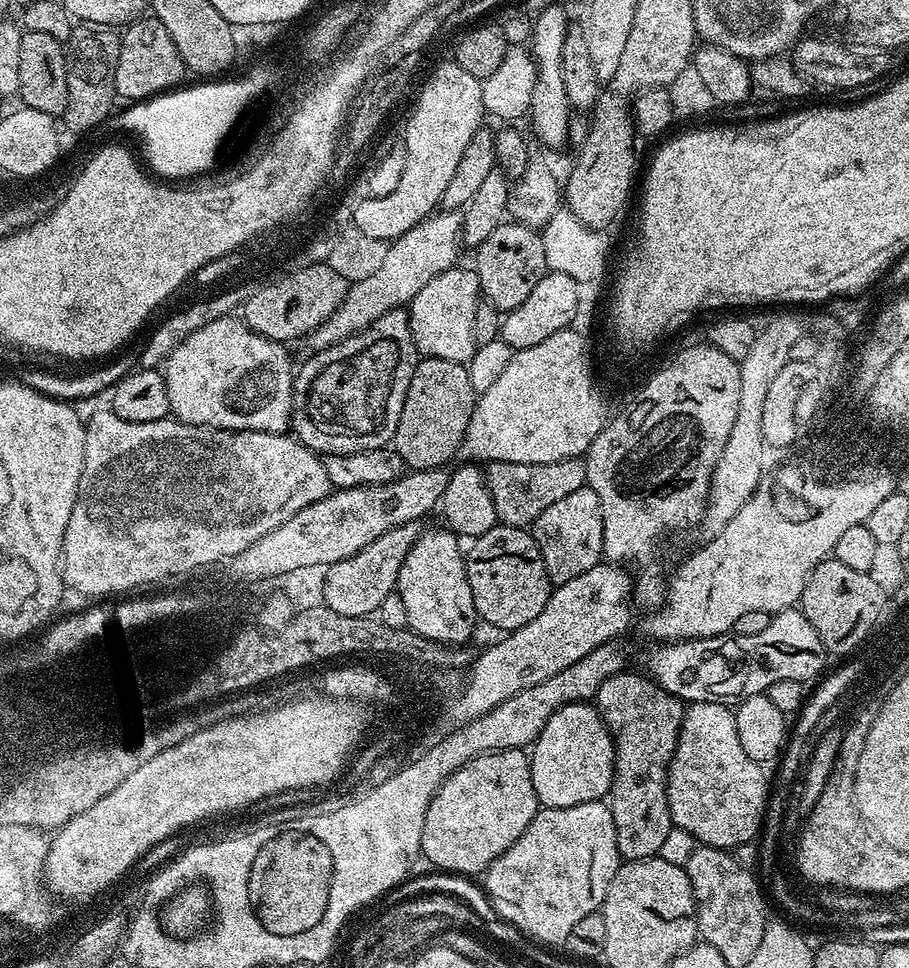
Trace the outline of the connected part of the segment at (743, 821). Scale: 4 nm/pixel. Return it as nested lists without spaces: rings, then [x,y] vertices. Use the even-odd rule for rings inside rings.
[[[711,700],[710,702],[698,702],[697,704],[689,703],[687,707],[684,709],[684,717],[682,718],[682,726],[680,727],[680,733],[678,734],[678,742],[676,743],[676,749],[674,750],[674,758],[668,764],[668,805],[670,806],[670,814],[672,815],[672,823],[675,827],[681,828],[682,830],[686,830],[686,834],[690,834],[693,838],[693,841],[697,845],[703,846],[705,848],[723,848],[725,850],[736,850],[736,847],[739,844],[748,844],[757,839],[761,835],[761,827],[764,823],[764,813],[765,808],[768,805],[768,800],[770,797],[770,780],[764,777],[765,769],[757,762],[754,758],[750,758],[750,754],[746,754],[746,750],[742,750],[742,742],[738,738],[738,726],[736,725],[736,713],[730,707],[727,708],[727,703],[721,702],[720,700]]]

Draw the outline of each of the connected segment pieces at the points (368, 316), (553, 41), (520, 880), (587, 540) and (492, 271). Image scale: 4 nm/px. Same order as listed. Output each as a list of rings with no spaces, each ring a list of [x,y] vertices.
[[[437,210],[422,222],[418,222],[418,226],[406,230],[406,234],[402,234],[397,240],[389,243],[388,249],[385,251],[386,258],[383,258],[383,263],[379,263],[379,269],[374,274],[367,275],[366,278],[353,283],[345,294],[344,301],[338,306],[338,310],[334,310],[334,314],[330,314],[330,318],[326,318],[326,322],[322,322],[308,335],[306,338],[307,351],[309,353],[321,352],[330,346],[340,344],[346,338],[366,330],[378,318],[382,318],[382,314],[411,304],[412,299],[418,294],[418,290],[422,290],[422,286],[426,286],[426,282],[430,282],[430,278],[442,274],[457,263],[456,255],[459,254],[460,248],[462,249],[462,216],[459,211]]]
[[[552,4],[539,13],[532,21],[530,52],[538,65],[536,85],[533,88],[530,119],[532,132],[548,148],[560,148],[568,140],[568,112],[570,105],[563,86],[562,46],[566,39],[570,19],[558,5]]]
[[[604,800],[565,808],[541,807],[530,826],[526,826],[522,838],[518,838],[518,842],[514,842],[514,846],[503,852],[483,873],[482,887],[492,902],[496,916],[507,921],[512,928],[520,928],[516,930],[538,945],[560,946],[580,919],[603,905],[610,878],[614,878],[621,863],[614,818]]]
[[[587,486],[574,490],[574,494],[566,494],[566,498],[542,510],[530,531],[553,585],[570,582],[570,578],[578,578],[578,574],[586,574],[586,570],[601,563],[604,554],[603,529],[602,506],[598,502],[598,494],[594,494],[594,490]]]
[[[520,223],[500,224],[490,234],[490,238],[486,238],[486,242],[475,245],[474,252],[474,267],[480,279],[483,299],[501,314],[514,310],[514,306],[522,306],[522,302],[530,298],[530,290],[534,290],[545,272],[549,271],[541,233]]]

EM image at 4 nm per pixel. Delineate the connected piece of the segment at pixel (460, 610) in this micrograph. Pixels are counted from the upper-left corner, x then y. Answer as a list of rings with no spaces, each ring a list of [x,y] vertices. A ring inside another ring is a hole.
[[[421,531],[402,562],[396,591],[406,606],[408,627],[427,640],[449,646],[466,643],[478,625],[478,617],[470,594],[466,556],[462,548],[460,552],[461,541],[451,531],[443,531]]]

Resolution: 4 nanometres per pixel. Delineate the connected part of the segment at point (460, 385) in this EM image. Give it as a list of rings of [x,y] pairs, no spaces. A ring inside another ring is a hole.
[[[433,356],[417,359],[391,447],[409,469],[444,468],[447,460],[459,453],[477,395],[465,365]]]

